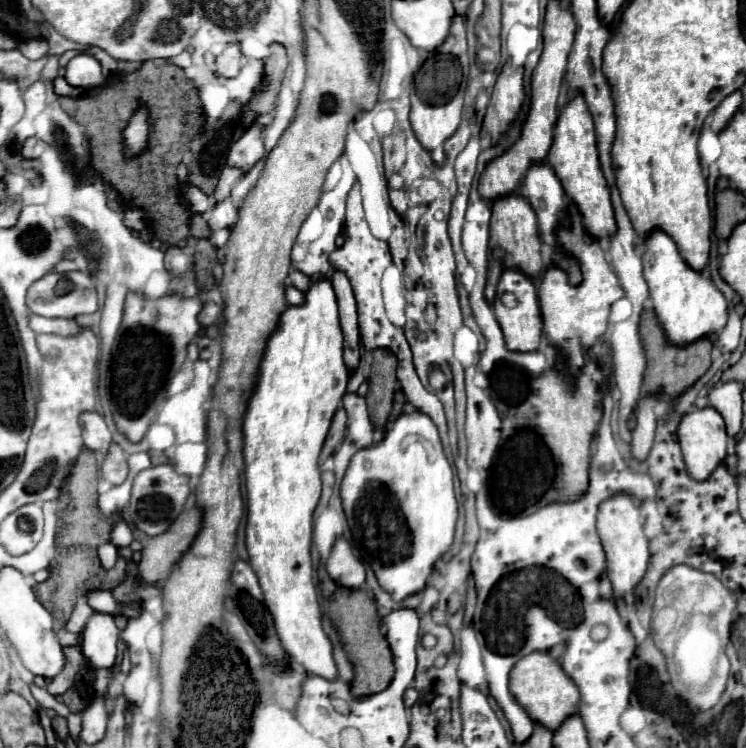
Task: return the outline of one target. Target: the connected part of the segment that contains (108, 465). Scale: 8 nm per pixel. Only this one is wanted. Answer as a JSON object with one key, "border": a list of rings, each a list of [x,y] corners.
{"border":[[[112,444],[108,450],[108,456],[102,462],[100,474],[104,480],[108,480],[110,484],[118,486],[126,480],[128,476],[128,464],[126,464],[126,454],[118,444]]]}

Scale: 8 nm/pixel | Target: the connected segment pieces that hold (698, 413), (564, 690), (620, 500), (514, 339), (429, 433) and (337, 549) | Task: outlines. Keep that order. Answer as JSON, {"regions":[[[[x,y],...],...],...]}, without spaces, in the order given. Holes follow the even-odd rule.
{"regions":[[[[714,408],[694,410],[692,414],[684,416],[684,420],[680,422],[680,428],[678,428],[678,438],[680,438],[680,446],[682,446],[682,454],[684,454],[688,474],[694,480],[710,478],[710,474],[716,470],[716,466],[720,466],[728,456],[728,452],[726,452],[728,434],[726,434],[724,418]]],[[[532,652],[520,658],[510,672],[510,690],[516,702],[520,702],[520,706],[528,712],[528,716],[536,724],[548,728],[550,732],[556,732],[564,724],[564,718],[570,718],[572,714],[578,712],[576,710],[580,700],[578,688],[572,682],[572,678],[564,674],[560,664],[550,658],[548,652]]],[[[626,494],[614,496],[600,504],[598,510],[598,534],[602,540],[602,546],[606,550],[608,570],[606,576],[610,578],[614,586],[614,598],[624,598],[626,594],[632,594],[634,588],[642,582],[648,566],[648,540],[644,536],[644,524],[638,510],[638,502]]],[[[506,270],[500,278],[498,284],[498,298],[494,300],[494,312],[496,320],[500,322],[500,328],[504,332],[506,348],[512,352],[534,352],[542,344],[542,316],[540,316],[540,306],[538,306],[538,294],[534,282],[522,274],[520,270]],[[506,292],[512,292],[516,296],[516,306],[508,308],[502,304],[502,296]]],[[[420,410],[400,414],[380,442],[352,456],[340,498],[354,546],[374,570],[380,586],[396,602],[422,590],[434,562],[452,546],[458,520],[452,468],[444,456],[436,424]]],[[[344,538],[336,540],[332,554],[328,558],[328,574],[338,586],[344,586],[348,590],[362,588],[362,584],[366,580],[364,566],[352,554],[352,546],[348,544],[348,540],[344,540]]]]}

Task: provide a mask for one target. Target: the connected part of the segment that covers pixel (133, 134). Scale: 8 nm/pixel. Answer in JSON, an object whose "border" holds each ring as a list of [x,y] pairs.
{"border":[[[140,108],[128,122],[126,130],[124,130],[124,140],[126,140],[126,154],[136,156],[146,148],[146,140],[148,140],[148,112],[144,108]]]}

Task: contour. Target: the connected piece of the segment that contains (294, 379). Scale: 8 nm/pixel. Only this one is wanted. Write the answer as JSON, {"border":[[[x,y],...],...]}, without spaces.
{"border":[[[318,276],[304,292],[304,304],[288,306],[274,334],[266,342],[266,352],[260,362],[256,388],[244,416],[244,462],[246,462],[246,490],[248,490],[248,524],[246,548],[250,566],[260,580],[264,602],[276,622],[278,638],[284,650],[304,666],[306,672],[336,678],[336,664],[332,658],[332,644],[322,630],[322,614],[318,606],[316,587],[312,584],[313,567],[310,560],[312,544],[312,516],[320,500],[320,470],[318,456],[326,434],[330,430],[336,410],[342,406],[346,394],[348,368],[342,360],[342,330],[338,320],[338,304],[332,280]]]}

